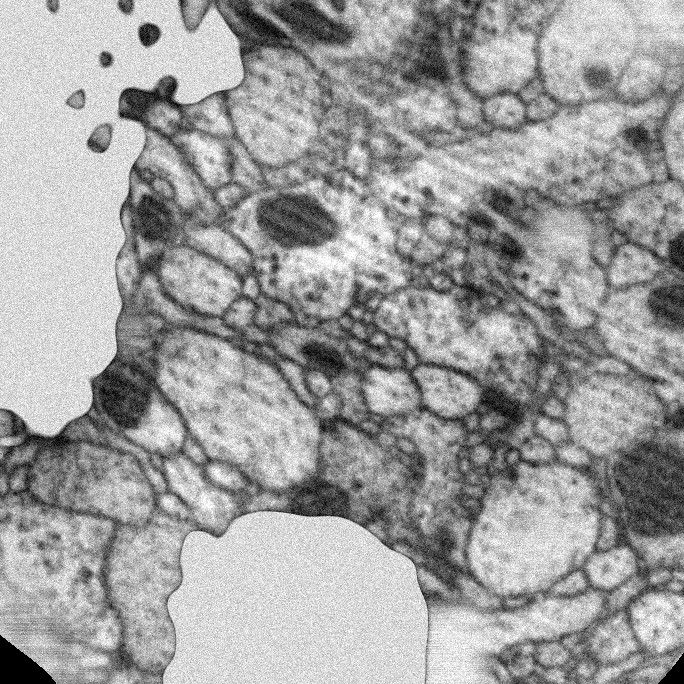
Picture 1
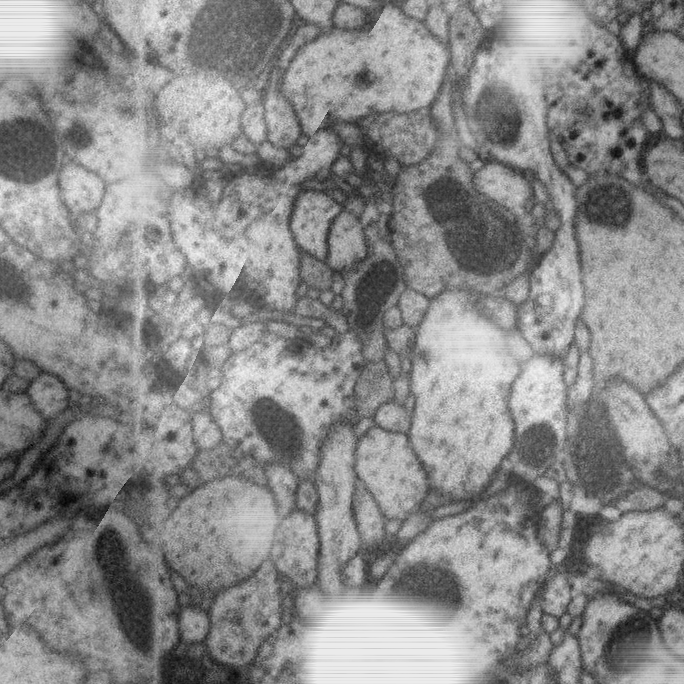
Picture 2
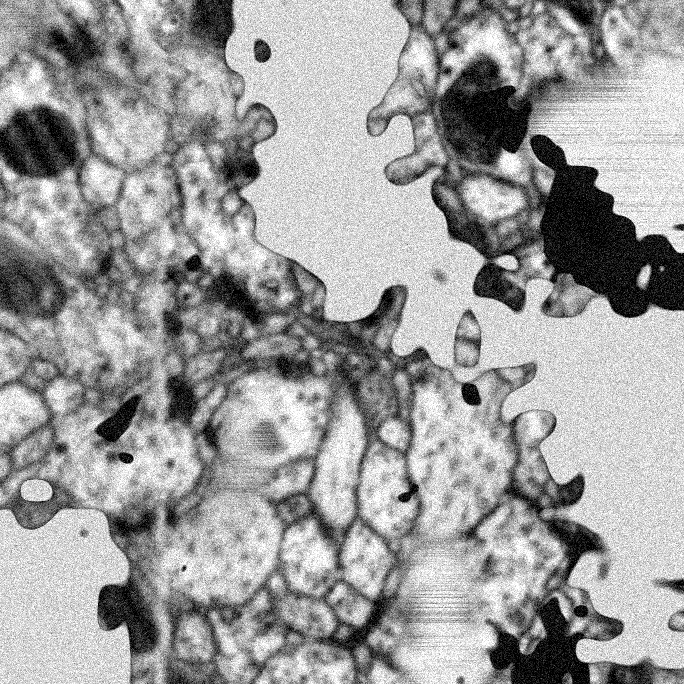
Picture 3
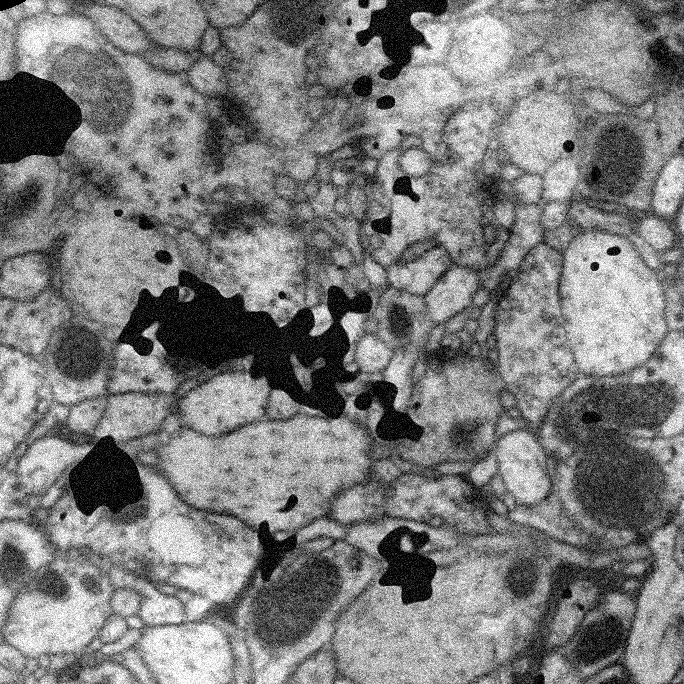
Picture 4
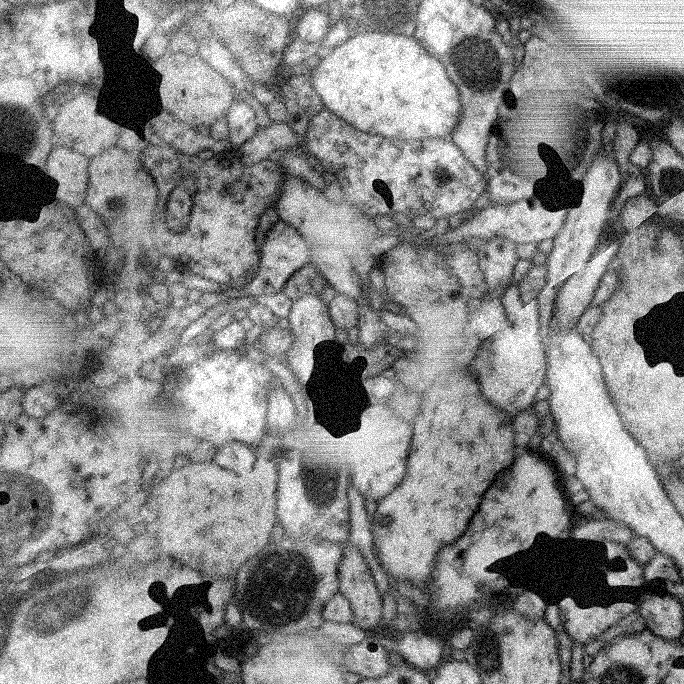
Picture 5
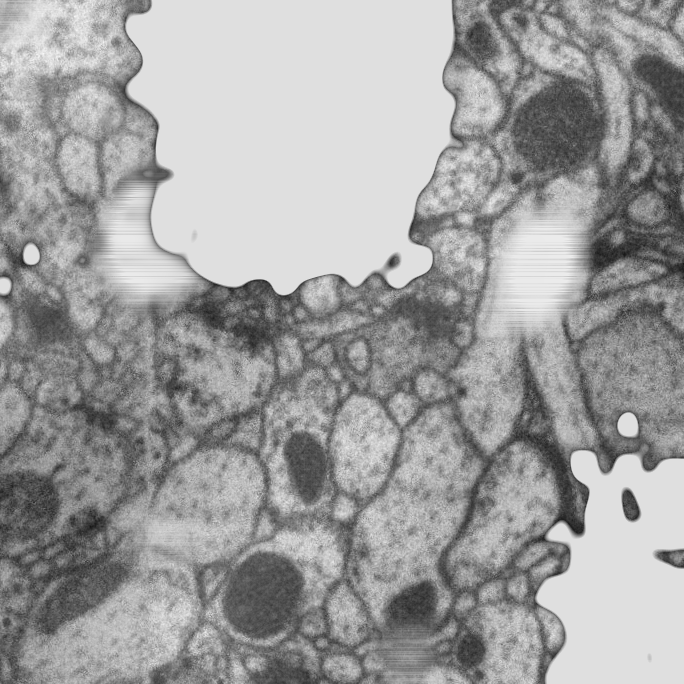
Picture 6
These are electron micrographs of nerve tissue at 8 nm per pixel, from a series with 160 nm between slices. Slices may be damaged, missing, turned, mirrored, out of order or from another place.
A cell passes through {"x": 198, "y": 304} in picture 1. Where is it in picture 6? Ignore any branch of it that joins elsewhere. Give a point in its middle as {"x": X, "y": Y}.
{"x": 366, "y": 442}

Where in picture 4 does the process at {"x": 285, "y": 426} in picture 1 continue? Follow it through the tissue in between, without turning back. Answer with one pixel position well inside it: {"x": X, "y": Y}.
{"x": 277, "y": 477}

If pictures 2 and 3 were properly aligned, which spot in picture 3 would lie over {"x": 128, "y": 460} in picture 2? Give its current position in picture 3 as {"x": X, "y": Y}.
{"x": 150, "y": 457}

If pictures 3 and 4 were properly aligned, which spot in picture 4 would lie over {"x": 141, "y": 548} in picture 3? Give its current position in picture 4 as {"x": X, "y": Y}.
{"x": 89, "y": 199}

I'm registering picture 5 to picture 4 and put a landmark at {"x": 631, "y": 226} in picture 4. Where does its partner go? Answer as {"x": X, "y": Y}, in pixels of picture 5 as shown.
{"x": 307, "y": 40}

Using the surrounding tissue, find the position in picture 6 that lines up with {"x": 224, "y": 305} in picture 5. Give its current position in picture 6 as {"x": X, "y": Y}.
{"x": 239, "y": 296}

